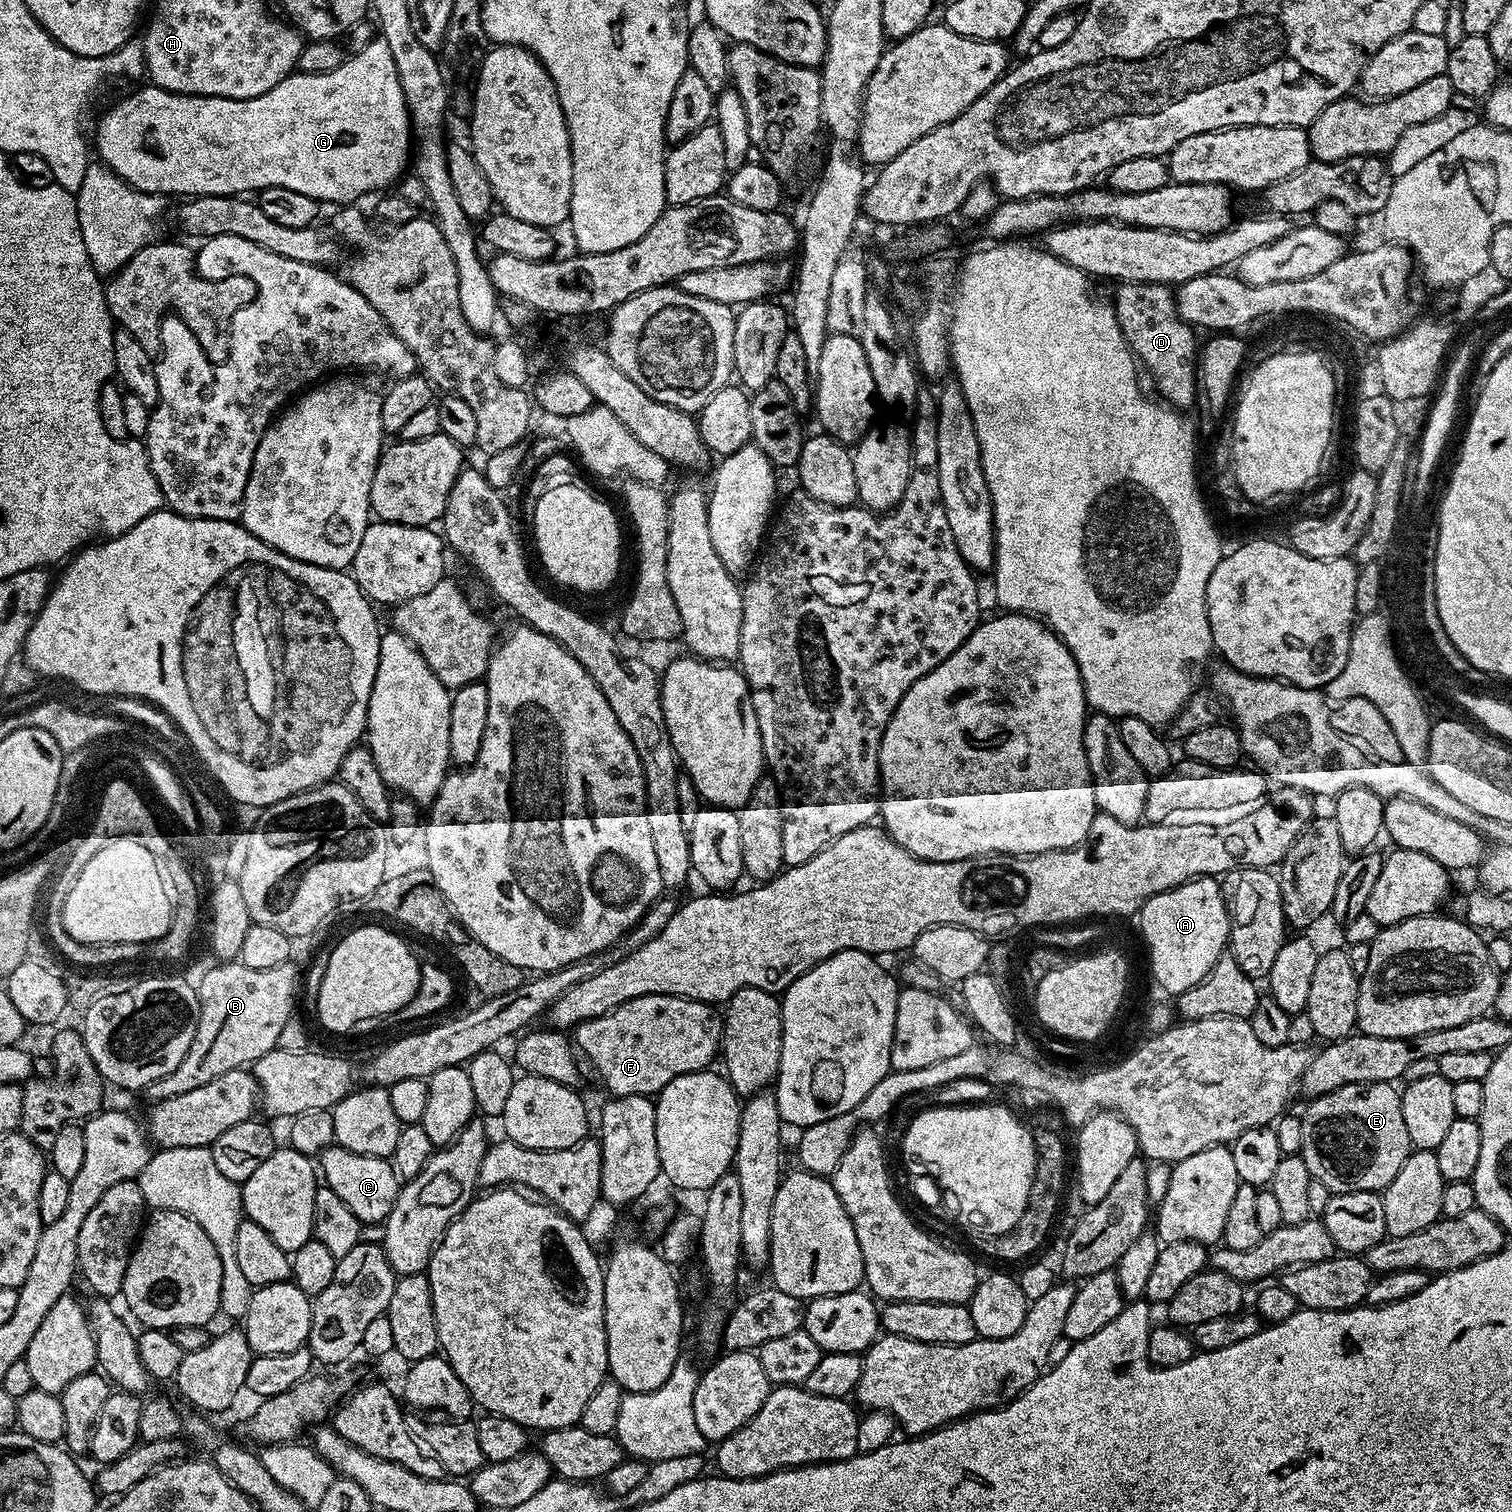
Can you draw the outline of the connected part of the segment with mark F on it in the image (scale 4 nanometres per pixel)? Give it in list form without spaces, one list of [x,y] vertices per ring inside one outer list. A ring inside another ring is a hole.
[[[639,996],[606,1016],[575,1025],[574,1044],[596,1067],[612,1098],[655,1097],[680,1076],[703,1072],[722,1048],[722,1024],[713,1005],[680,996]]]

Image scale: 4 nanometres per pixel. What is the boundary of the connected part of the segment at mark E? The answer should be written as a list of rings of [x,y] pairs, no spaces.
[[[1395,1083],[1386,1084],[1344,1084],[1338,1090],[1327,1092],[1324,1096],[1315,1097],[1311,1101],[1312,1104],[1300,1116],[1302,1124],[1302,1146],[1299,1155],[1303,1156],[1306,1162],[1306,1170],[1310,1170],[1313,1180],[1322,1182],[1323,1186],[1329,1188],[1332,1194],[1341,1192],[1374,1192],[1383,1193],[1384,1189],[1390,1186],[1390,1182],[1394,1182],[1394,1178],[1398,1178],[1398,1170],[1402,1170],[1402,1166],[1406,1162],[1406,1158],[1412,1155],[1414,1149],[1410,1142],[1410,1134],[1406,1134],[1406,1122],[1402,1119],[1402,1102],[1400,1101],[1400,1092]]]

